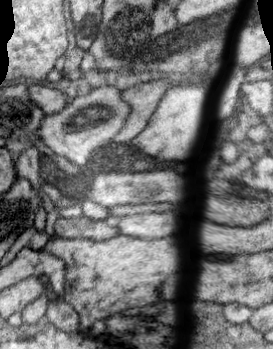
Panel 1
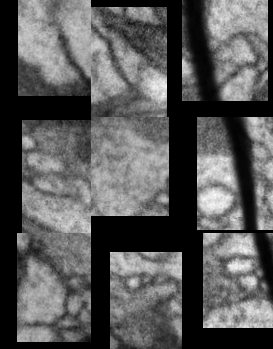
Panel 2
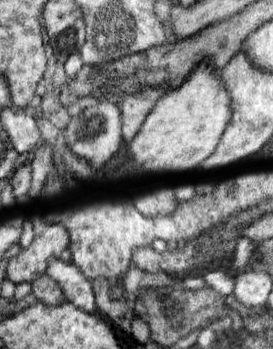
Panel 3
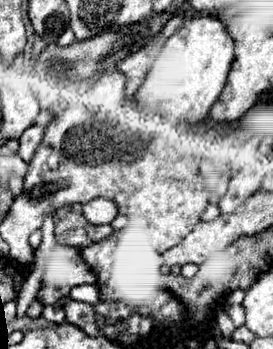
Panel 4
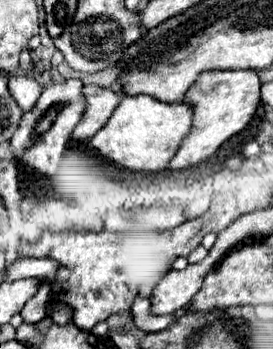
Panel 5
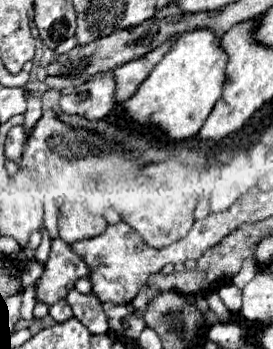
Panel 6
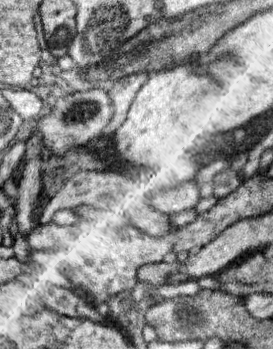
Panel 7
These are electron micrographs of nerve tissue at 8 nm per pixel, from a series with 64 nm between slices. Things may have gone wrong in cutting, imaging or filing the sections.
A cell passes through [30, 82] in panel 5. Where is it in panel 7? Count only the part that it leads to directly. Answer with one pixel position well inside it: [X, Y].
[27, 103]

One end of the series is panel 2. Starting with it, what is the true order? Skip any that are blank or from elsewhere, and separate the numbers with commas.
2, 4, 6, 3, 7, 1, 5

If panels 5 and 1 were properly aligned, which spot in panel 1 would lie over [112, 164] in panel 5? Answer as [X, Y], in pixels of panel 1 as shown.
[156, 165]

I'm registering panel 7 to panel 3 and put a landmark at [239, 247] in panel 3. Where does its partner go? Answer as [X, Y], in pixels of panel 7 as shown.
[246, 256]

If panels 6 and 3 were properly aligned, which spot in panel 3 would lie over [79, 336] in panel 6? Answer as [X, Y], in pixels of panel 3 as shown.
[63, 317]

